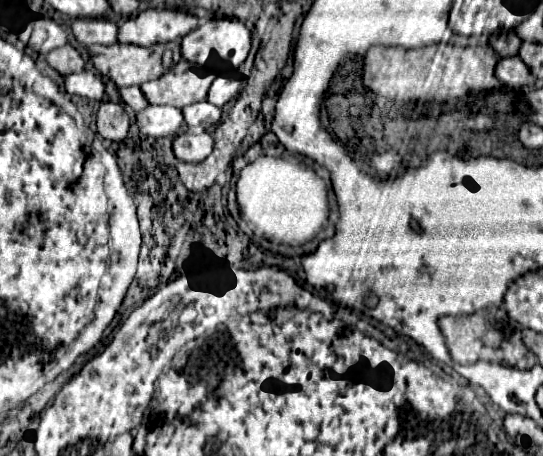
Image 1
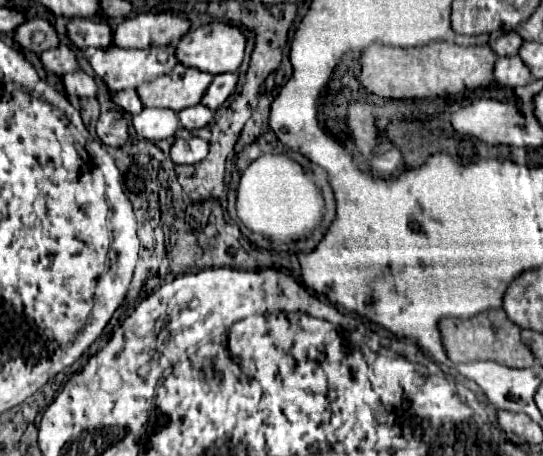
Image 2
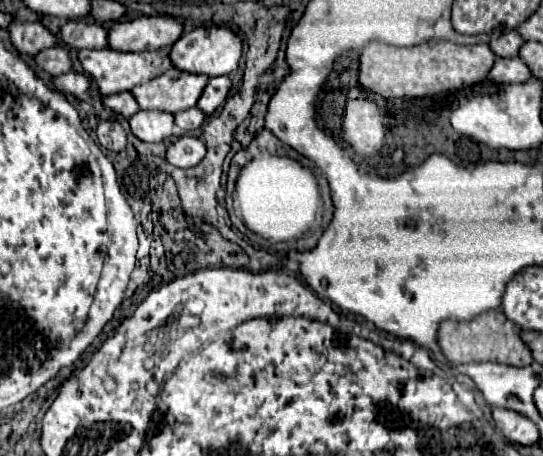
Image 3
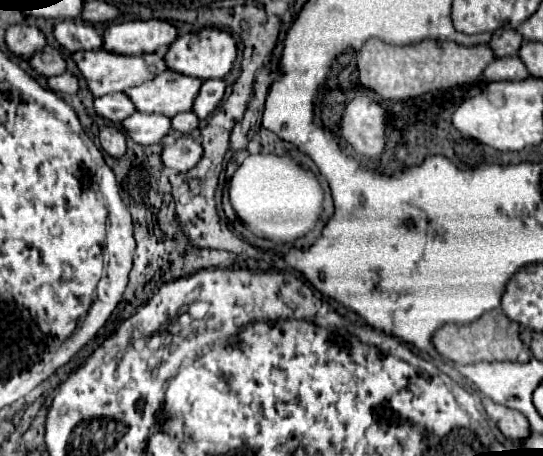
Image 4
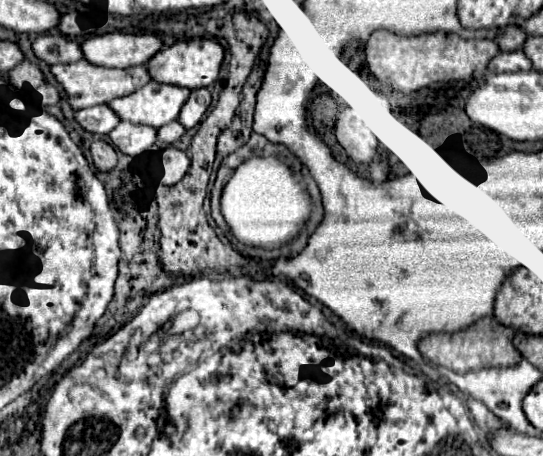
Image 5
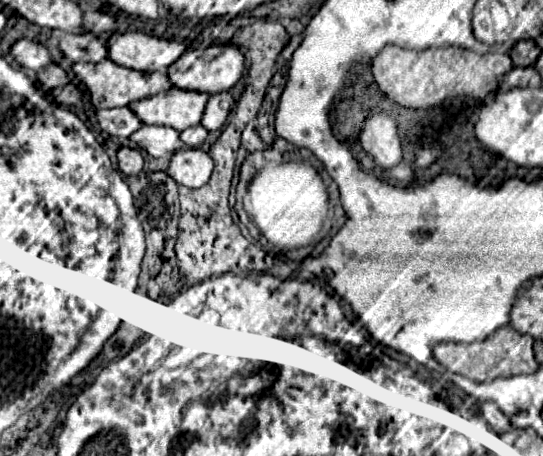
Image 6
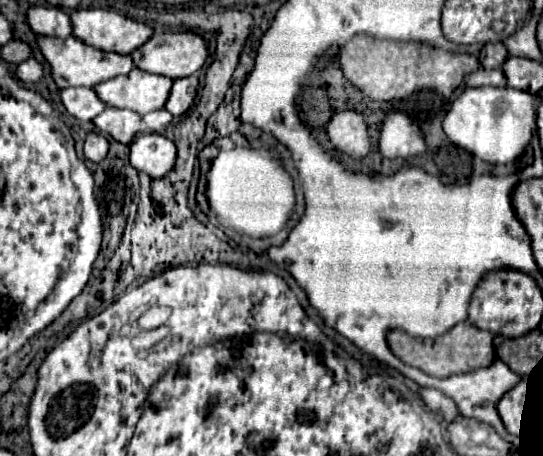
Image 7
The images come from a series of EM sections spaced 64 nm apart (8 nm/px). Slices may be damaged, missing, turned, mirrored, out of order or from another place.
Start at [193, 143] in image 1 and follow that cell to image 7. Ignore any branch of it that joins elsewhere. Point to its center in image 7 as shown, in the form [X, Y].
[153, 154]

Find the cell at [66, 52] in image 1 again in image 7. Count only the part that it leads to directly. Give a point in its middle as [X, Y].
[16, 53]

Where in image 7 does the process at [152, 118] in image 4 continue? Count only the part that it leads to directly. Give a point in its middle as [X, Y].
[124, 126]

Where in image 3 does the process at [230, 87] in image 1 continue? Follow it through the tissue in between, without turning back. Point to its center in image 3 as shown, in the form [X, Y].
[217, 91]

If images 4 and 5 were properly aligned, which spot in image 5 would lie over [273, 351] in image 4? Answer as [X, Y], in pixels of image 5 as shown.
[268, 355]

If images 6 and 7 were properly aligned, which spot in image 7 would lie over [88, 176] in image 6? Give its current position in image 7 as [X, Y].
[52, 156]

